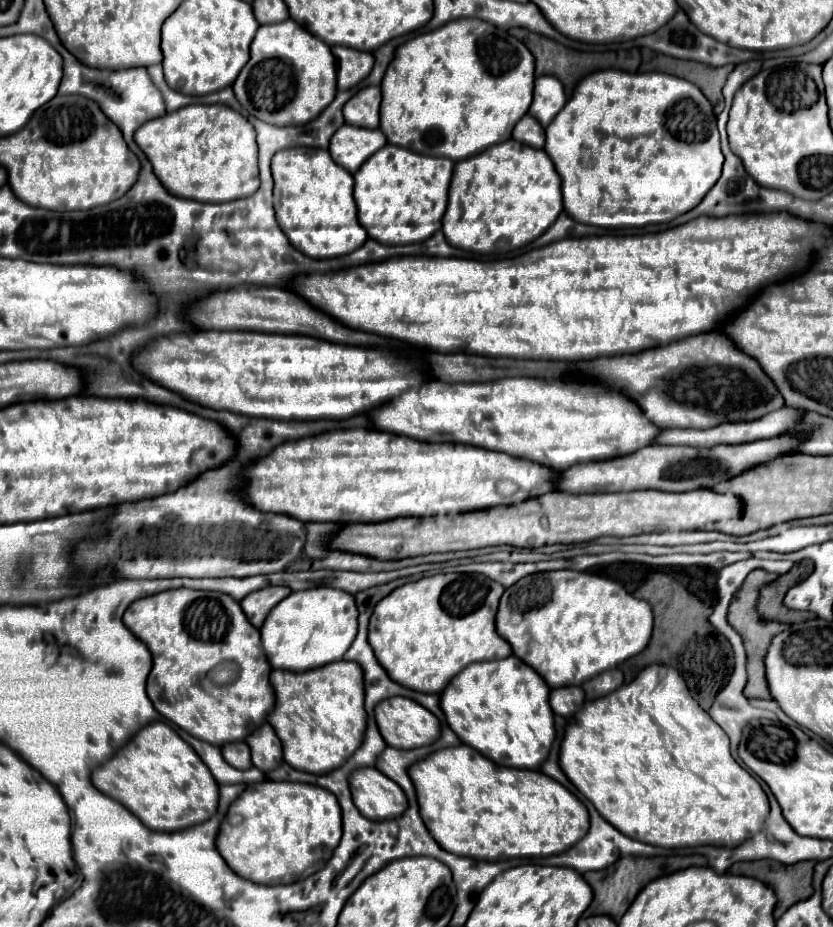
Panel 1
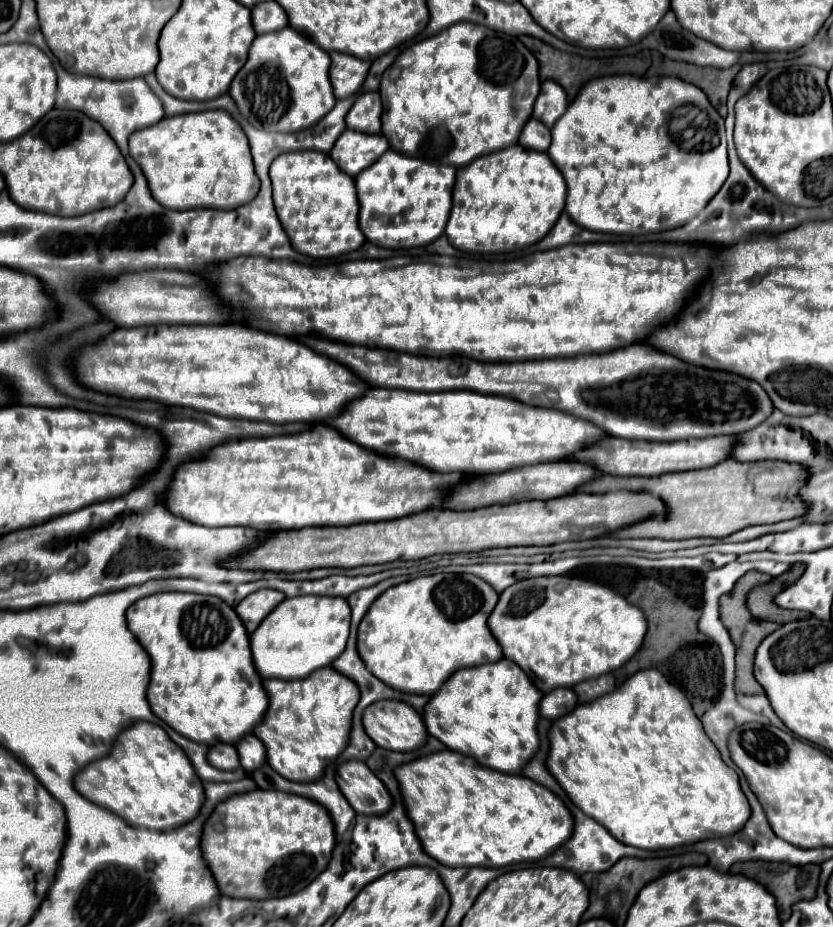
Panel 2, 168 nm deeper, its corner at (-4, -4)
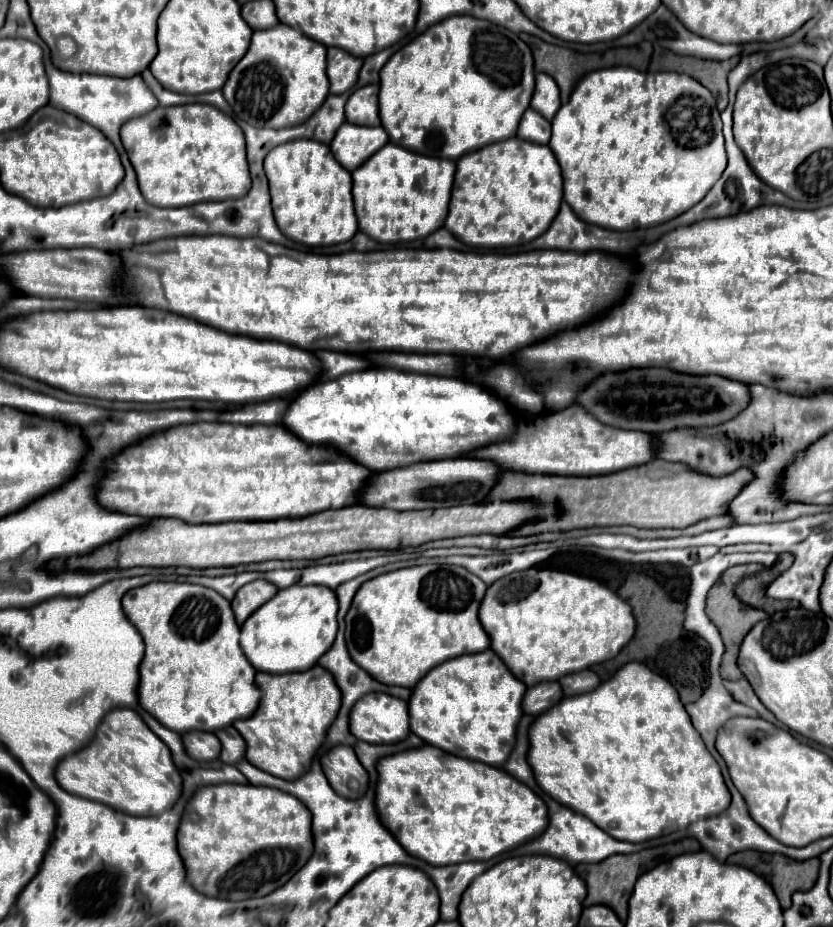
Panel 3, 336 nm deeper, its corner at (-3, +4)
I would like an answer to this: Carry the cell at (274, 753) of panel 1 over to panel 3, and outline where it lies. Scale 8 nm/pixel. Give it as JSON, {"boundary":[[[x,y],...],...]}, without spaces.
{"boundary":[[[227,726],[223,730],[215,730],[215,736],[221,742],[221,754],[219,760],[223,764],[237,764],[245,756],[245,740],[239,736],[239,732],[233,726]]]}

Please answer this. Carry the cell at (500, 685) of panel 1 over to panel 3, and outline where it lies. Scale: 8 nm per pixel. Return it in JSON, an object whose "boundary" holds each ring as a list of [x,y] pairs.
{"boundary":[[[493,650],[457,656],[435,666],[411,692],[411,732],[425,744],[453,756],[477,760],[489,766],[503,766],[515,746],[515,730],[521,718],[519,698],[527,690]]]}

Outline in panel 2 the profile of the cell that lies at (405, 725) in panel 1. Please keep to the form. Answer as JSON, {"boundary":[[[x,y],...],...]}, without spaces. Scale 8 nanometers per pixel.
{"boundary":[[[380,700],[364,710],[366,734],[386,750],[412,752],[426,744],[424,718],[406,702]]]}

